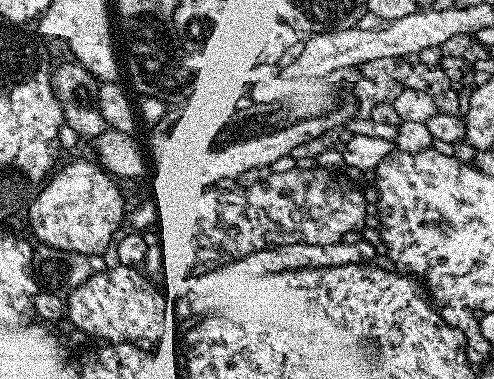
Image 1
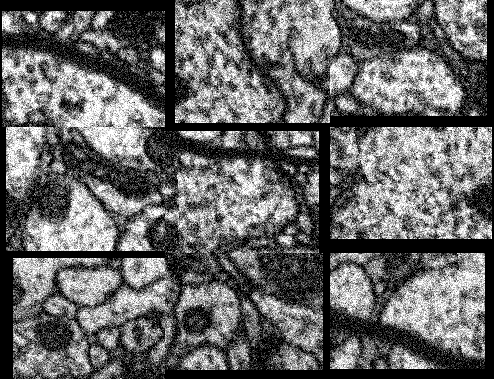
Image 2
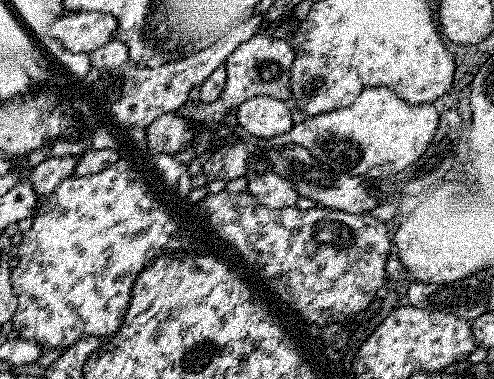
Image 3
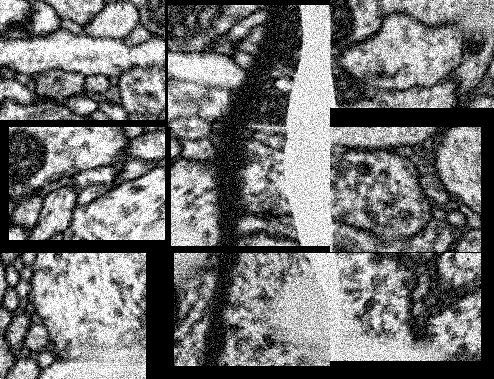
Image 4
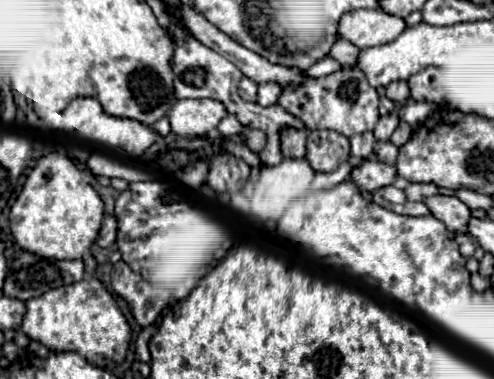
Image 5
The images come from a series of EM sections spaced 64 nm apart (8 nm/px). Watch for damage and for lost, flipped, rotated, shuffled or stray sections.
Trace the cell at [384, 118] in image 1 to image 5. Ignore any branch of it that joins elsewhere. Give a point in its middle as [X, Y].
[293, 142]

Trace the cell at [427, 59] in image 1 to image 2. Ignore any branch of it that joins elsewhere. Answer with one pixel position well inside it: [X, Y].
[110, 338]

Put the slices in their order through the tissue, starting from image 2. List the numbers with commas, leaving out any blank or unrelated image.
2, 3, 5, 4, 1

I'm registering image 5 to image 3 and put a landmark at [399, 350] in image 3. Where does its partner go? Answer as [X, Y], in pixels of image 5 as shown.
[91, 327]

